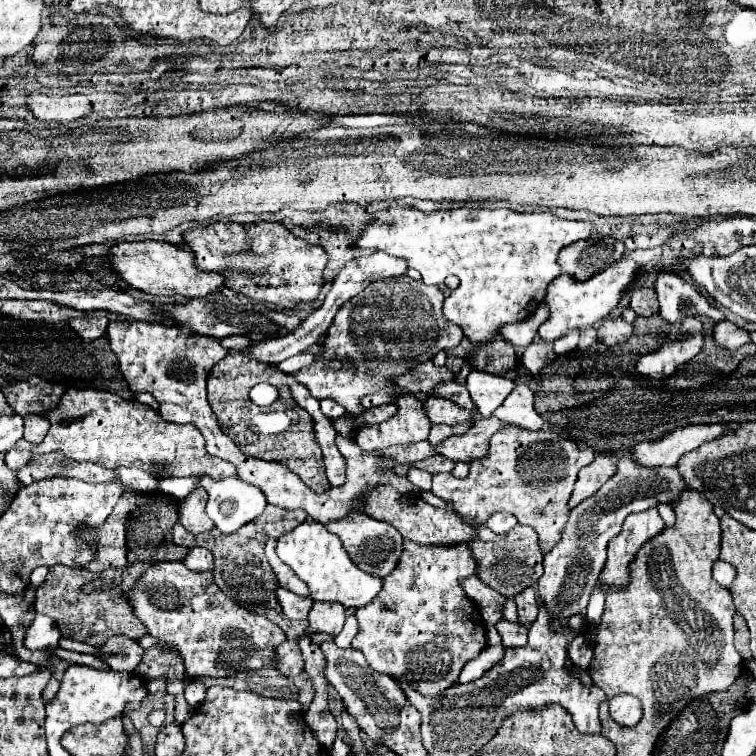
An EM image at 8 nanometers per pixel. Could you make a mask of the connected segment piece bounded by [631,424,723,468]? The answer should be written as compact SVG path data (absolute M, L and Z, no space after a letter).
M703 424L703 426L685 426L677 428L671 434L659 440L647 440L633 448L631 460L643 468L659 468L659 466L675 466L677 460L699 448L699 444L719 438L723 434L723 424Z

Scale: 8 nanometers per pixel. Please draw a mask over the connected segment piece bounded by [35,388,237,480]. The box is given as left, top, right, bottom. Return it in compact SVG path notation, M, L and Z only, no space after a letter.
M67 388L59 408L49 412L51 432L37 446L37 454L63 452L75 462L93 462L101 468L137 466L157 480L165 478L195 478L209 476L223 480L235 476L231 462L209 456L203 436L193 424L173 424L161 418L151 406L139 400L125 400L109 390L99 388Z

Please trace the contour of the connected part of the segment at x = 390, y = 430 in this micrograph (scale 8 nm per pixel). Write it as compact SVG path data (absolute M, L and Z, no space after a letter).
M401 394L395 404L399 406L397 414L389 420L375 426L361 426L357 430L355 442L363 450L381 450L393 444L409 444L419 442L429 436L431 420L423 412L425 406L413 394Z

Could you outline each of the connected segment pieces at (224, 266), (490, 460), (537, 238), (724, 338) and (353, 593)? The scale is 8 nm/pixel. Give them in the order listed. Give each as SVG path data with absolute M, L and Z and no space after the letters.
M223 222L187 230L183 232L183 240L195 254L199 268L219 272L225 278L225 286L253 300L293 308L299 302L315 300L323 286L323 268L327 262L325 250L293 236L279 222Z
M503 428L491 436L489 452L485 456L469 462L469 476L465 480L453 480L453 478L445 480L445 474L435 474L431 492L447 502L453 502L457 514L461 514L477 524L485 524L495 512L513 514L519 520L519 524L525 524L525 526L531 526L537 530L543 554L547 554L547 550L551 550L559 542L563 524L567 522L567 512L569 512L567 500L573 492L577 472L583 466L591 464L593 460L595 460L595 452L591 448L583 450L575 442L571 442L551 430L529 432L529 430L521 430L521 428Z
M455 208L455 210L447 210L447 212L441 212L439 216L439 228L437 232L405 232L405 230L395 230L395 228L387 228L385 232L377 232L377 214L375 214L375 220L359 234L355 246L357 248L363 248L363 250L383 250L387 254L391 254L393 258L399 258L399 260L405 260L411 268L415 268L421 276L423 276L423 282L437 282L437 280L445 280L449 274L455 274L461 282L459 282L459 288L455 288L443 302L443 314L447 320L451 320L453 324L461 326L465 336L471 340L471 342L483 342L483 340L491 340L495 336L499 336L499 326L503 324L509 324L509 322L521 322L525 320L527 316L531 316L535 310L537 310L537 304L543 302L543 292L547 288L547 284L559 276L561 268L557 264L557 256L559 256L559 250L565 246L565 244L571 244L575 240L589 240L589 238L597 238L597 228L593 222L581 222L581 220L565 220L565 218L557 218L553 214L519 214L519 212L513 212L513 210L507 210L507 208L497 208L497 210L477 210L477 208Z
M725 320L725 322L717 322L713 328L713 340L723 346L723 348L739 348L749 340L749 334L745 332L745 328L737 328L733 322Z
M303 522L291 534L277 540L279 558L291 566L291 570L309 586L313 600L331 600L339 602L345 608L361 608L369 604L381 590L383 580L359 570L351 556L345 552L337 534L331 534L319 522Z

